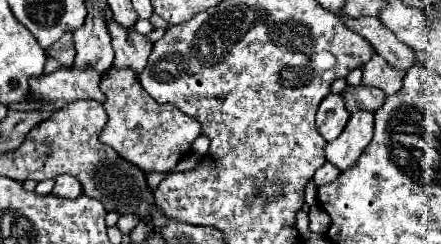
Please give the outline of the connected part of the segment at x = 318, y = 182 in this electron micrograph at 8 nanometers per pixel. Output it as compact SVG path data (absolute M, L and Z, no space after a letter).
M325 162L317 172L315 172L315 178L313 178L313 182L315 182L315 186L319 188L319 186L325 186L325 184L331 184L331 182L335 182L337 178L339 178L339 170L337 168L333 168L333 164L329 164L329 162Z

